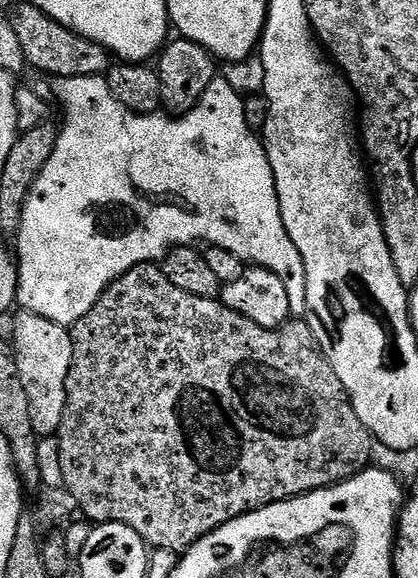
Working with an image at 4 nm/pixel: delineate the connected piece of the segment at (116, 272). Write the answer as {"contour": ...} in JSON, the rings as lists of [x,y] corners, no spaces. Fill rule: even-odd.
{"contour":[[[94,75],[91,78],[57,79],[50,84],[51,91],[59,95],[63,102],[63,119],[59,140],[55,146],[53,157],[41,171],[31,193],[26,201],[26,209],[22,213],[22,223],[17,232],[19,239],[19,251],[17,247],[17,262],[19,264],[19,297],[18,306],[25,311],[31,311],[34,315],[45,317],[54,323],[60,323],[62,327],[70,328],[82,321],[97,305],[97,301],[115,280],[122,278],[134,267],[155,265],[167,258],[172,251],[180,247],[208,243],[211,249],[218,249],[234,258],[243,260],[244,264],[254,265],[264,271],[271,271],[276,279],[285,285],[285,293],[289,293],[289,305],[292,316],[303,317],[307,314],[307,298],[305,297],[305,265],[301,261],[301,253],[297,253],[297,245],[285,233],[285,225],[281,221],[281,205],[277,201],[277,185],[273,177],[273,169],[269,165],[267,150],[264,149],[260,136],[251,132],[251,123],[247,120],[247,107],[244,96],[238,95],[231,88],[226,78],[216,77],[213,85],[201,97],[196,107],[179,118],[166,113],[154,115],[135,115],[129,109],[125,109],[113,97],[106,78],[102,75]]]}

